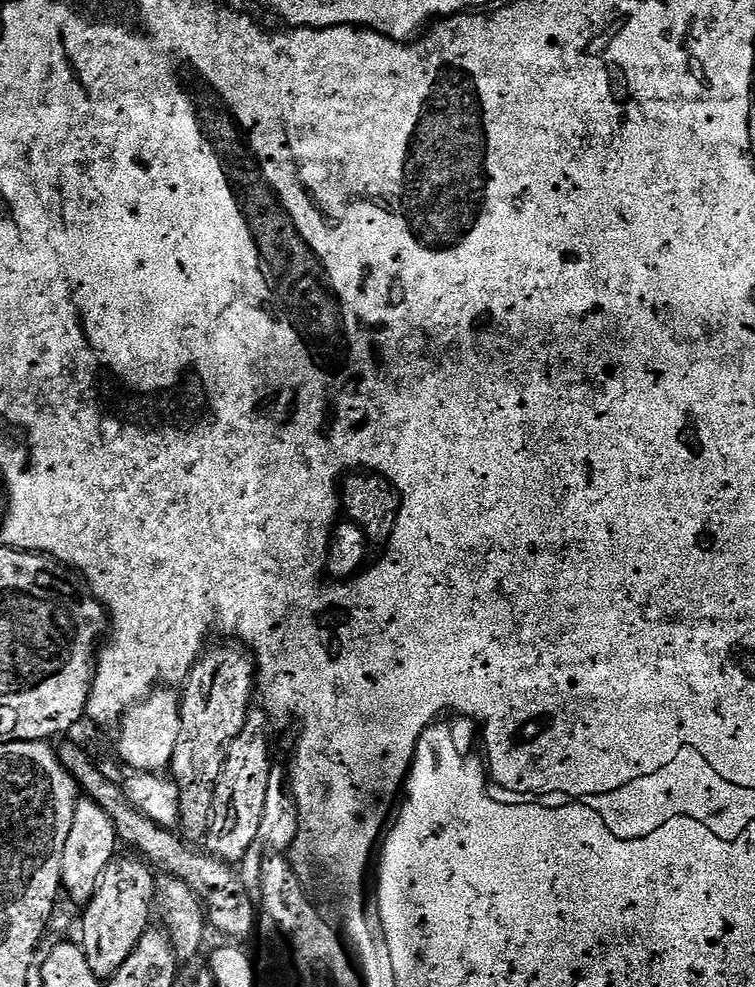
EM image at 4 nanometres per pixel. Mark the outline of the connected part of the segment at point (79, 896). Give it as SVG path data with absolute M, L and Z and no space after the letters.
M80 798L74 810L74 826L70 826L70 838L66 838L66 850L62 850L63 891L73 905L87 906L96 892L98 882L102 878L102 870L118 855L118 839L114 822L110 816L92 800Z

